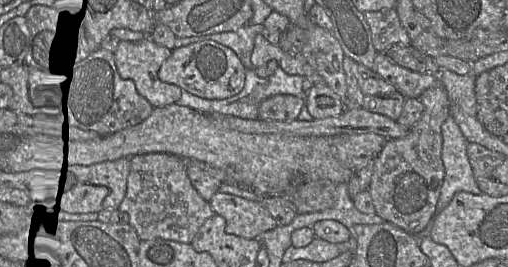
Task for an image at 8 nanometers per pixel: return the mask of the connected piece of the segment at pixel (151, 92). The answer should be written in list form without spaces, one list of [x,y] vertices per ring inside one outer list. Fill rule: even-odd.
[[[150,37],[140,41],[121,41],[115,55],[118,72],[122,79],[132,80],[138,93],[154,108],[176,104],[181,98],[182,90],[179,86],[165,83],[159,78],[162,64],[170,57],[172,50],[158,45]]]

